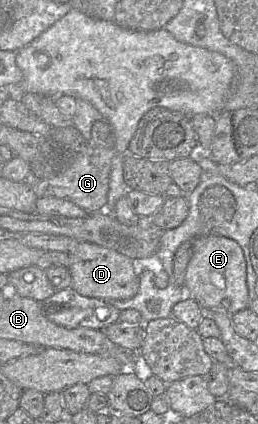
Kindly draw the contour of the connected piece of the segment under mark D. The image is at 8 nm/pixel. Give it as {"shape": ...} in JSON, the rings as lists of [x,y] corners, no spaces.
{"shape":[[[77,241],[75,249],[68,254],[71,288],[78,294],[96,299],[128,300],[138,293],[139,275],[135,271],[133,260],[127,256],[86,241]]]}

